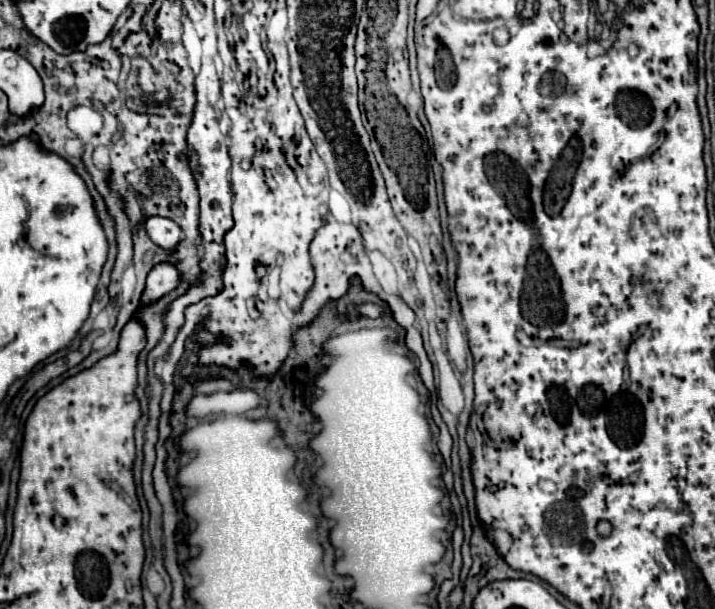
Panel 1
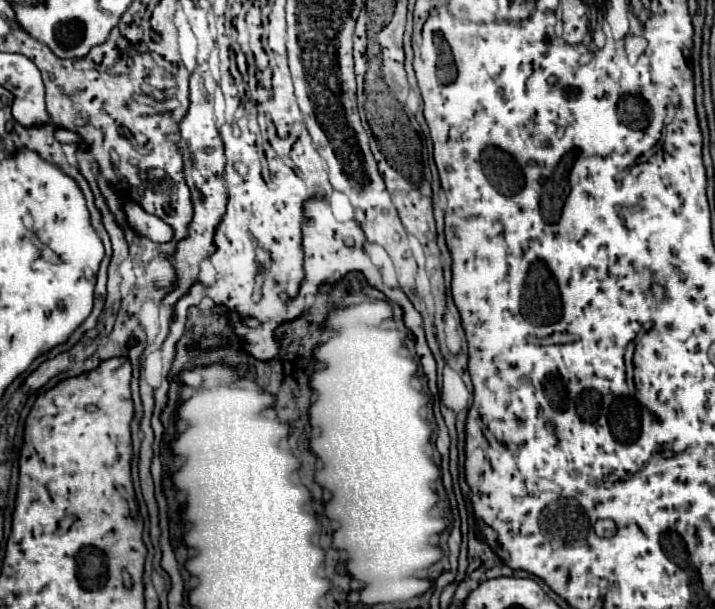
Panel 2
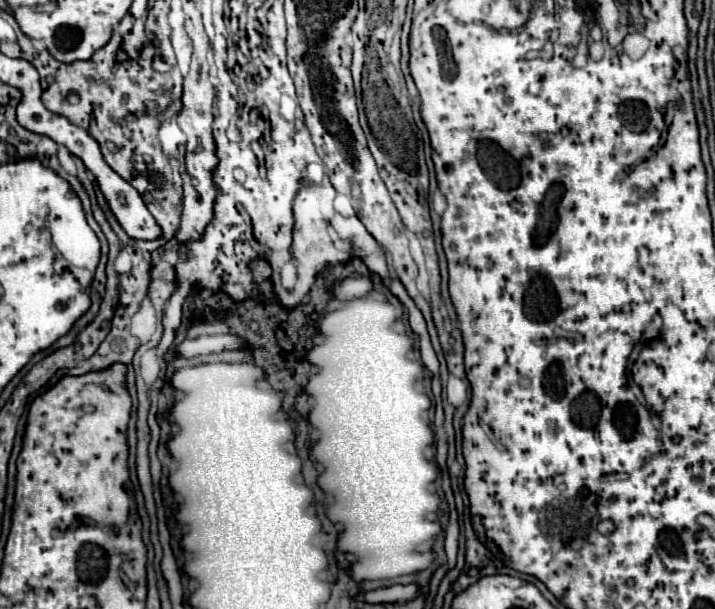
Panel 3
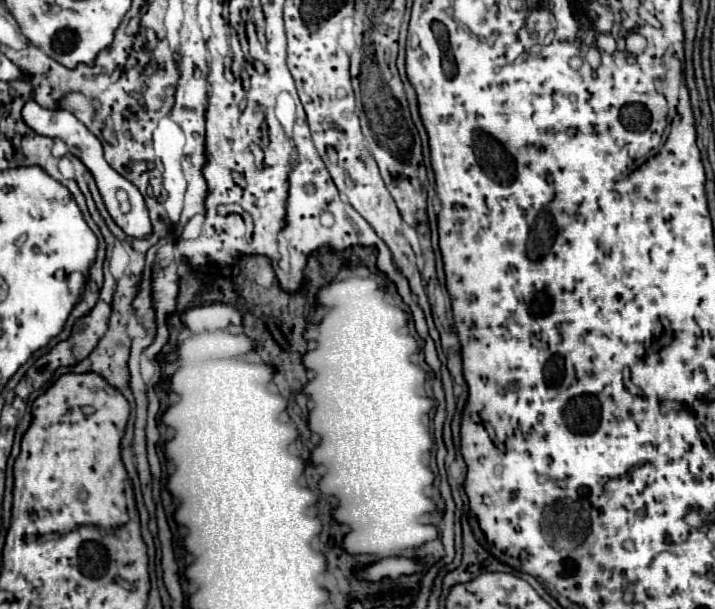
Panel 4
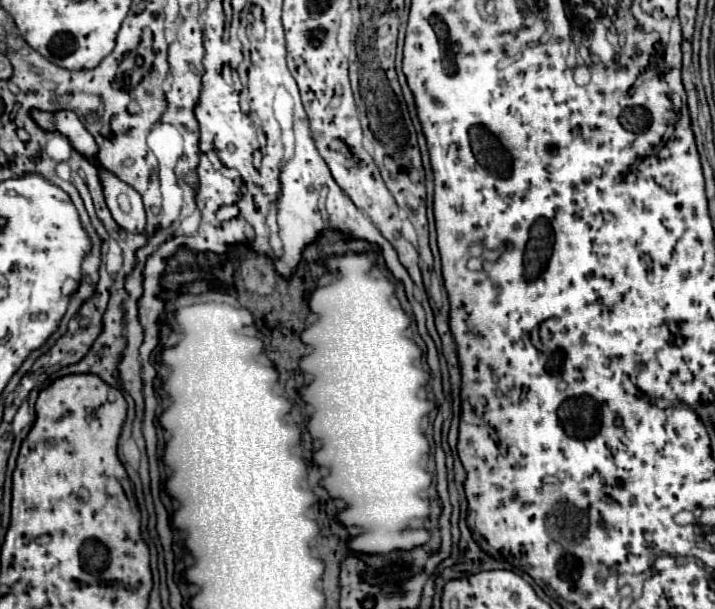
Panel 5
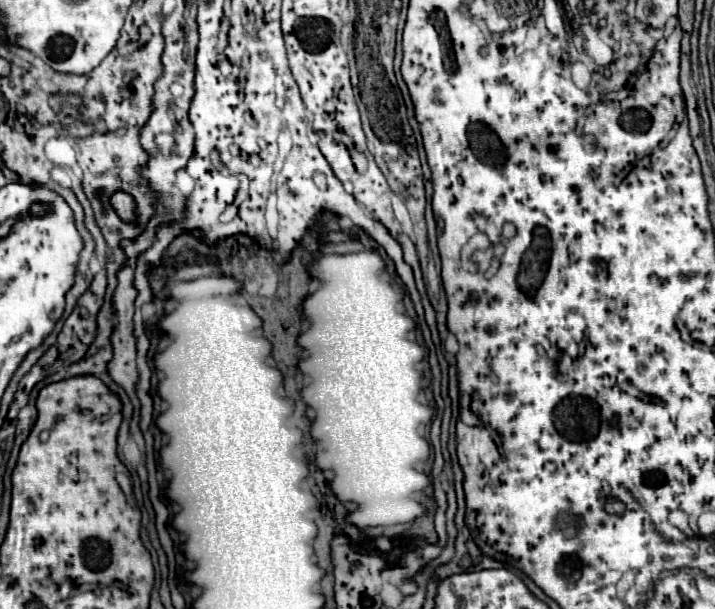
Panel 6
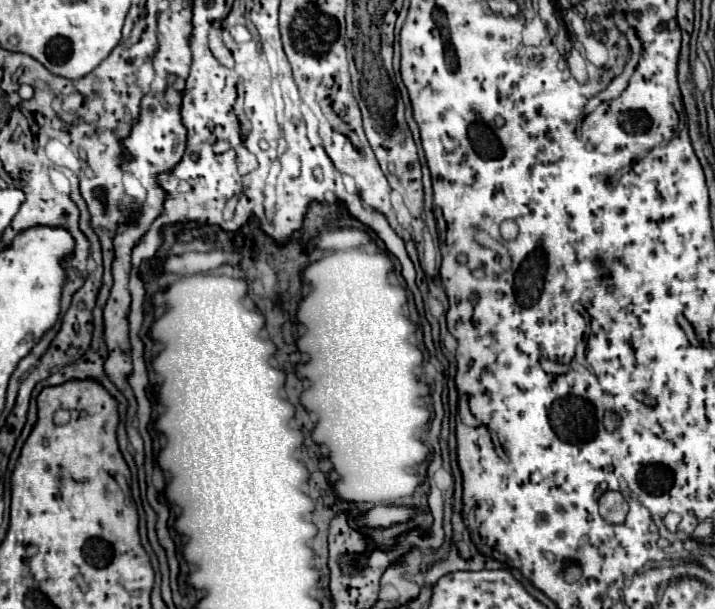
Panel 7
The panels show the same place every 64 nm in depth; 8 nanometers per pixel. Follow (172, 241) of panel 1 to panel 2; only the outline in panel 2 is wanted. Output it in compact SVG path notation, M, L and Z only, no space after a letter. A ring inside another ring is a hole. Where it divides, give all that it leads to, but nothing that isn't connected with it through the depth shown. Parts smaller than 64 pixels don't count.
M124 200L124 210L126 210L126 216L128 216L130 226L138 234L142 234L142 236L146 236L146 238L150 238L154 242L162 242L162 244L172 240L172 236L174 236L172 226L168 226L158 216L144 212L142 206L138 206L134 202L128 202L128 200Z

